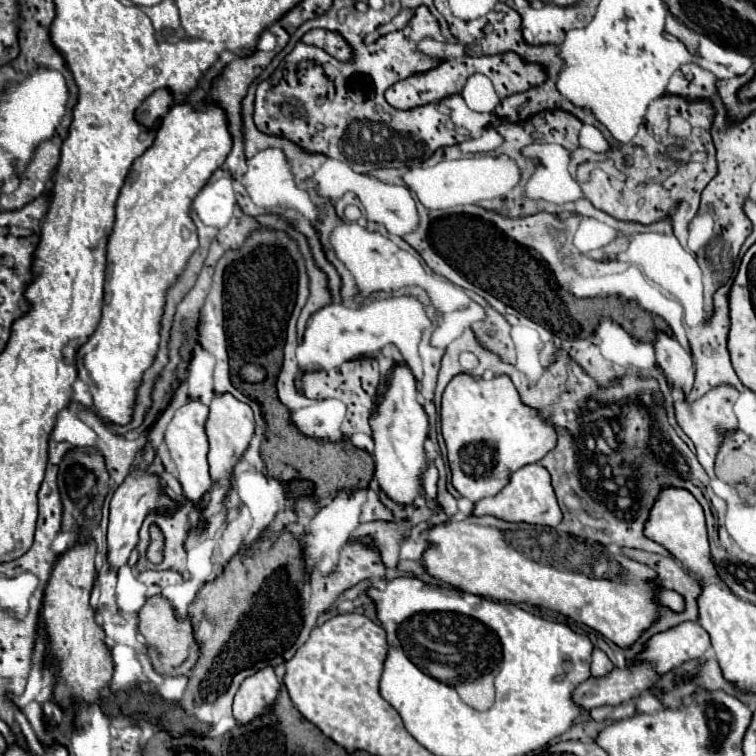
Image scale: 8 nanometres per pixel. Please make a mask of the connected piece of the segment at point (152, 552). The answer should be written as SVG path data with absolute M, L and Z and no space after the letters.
M156 526L150 528L150 536L152 536L152 544L148 548L148 558L152 562L160 562L162 560L162 548L164 548L164 542L162 542L162 534Z

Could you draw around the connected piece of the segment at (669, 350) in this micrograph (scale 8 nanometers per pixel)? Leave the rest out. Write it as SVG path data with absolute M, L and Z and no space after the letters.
M658 332L654 340L656 364L664 370L672 386L680 386L686 394L694 384L694 362L692 354L670 334Z

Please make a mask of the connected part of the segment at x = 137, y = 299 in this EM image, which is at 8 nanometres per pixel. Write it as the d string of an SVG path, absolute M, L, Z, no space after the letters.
M158 88L152 92L136 110L136 122L154 128L154 144L134 162L126 184L116 202L116 222L106 246L106 280L104 280L104 306L102 318L90 340L78 350L76 368L78 378L88 384L94 398L94 408L98 416L106 422L126 424L132 416L132 406L136 398L136 388L142 380L142 372L152 364L158 350L158 328L164 306L166 288L184 270L186 260L198 248L196 224L190 216L192 200L200 188L210 180L212 172L224 164L230 148L232 134L228 130L226 110L208 98L190 102L190 98L176 100L168 88Z

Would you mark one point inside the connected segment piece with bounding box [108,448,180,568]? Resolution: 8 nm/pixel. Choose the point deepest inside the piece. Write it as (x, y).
(141, 493)

